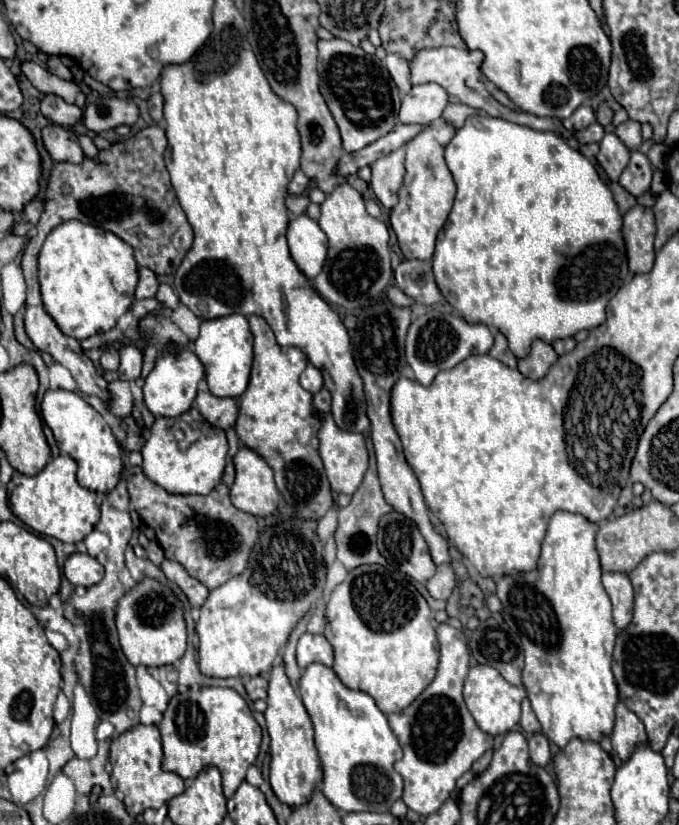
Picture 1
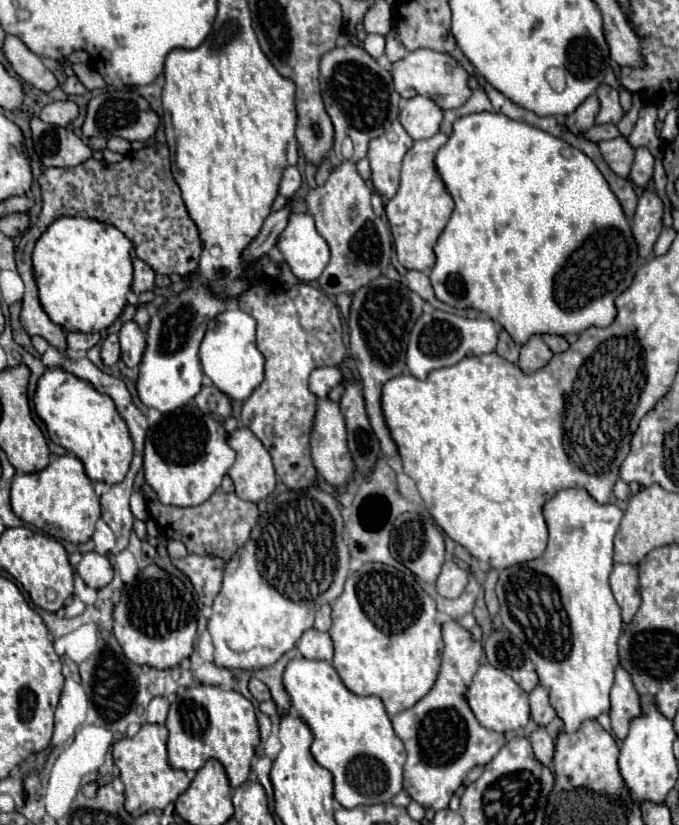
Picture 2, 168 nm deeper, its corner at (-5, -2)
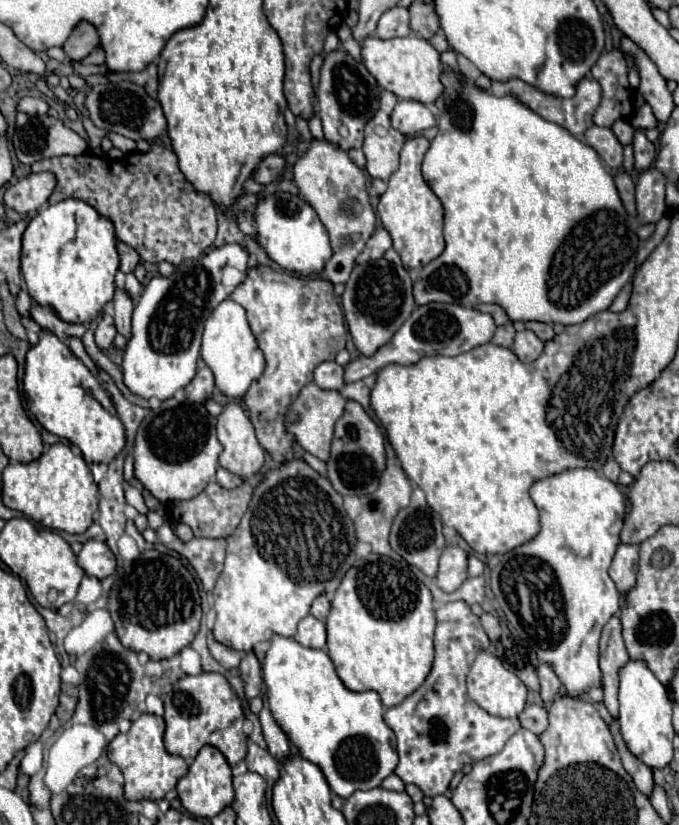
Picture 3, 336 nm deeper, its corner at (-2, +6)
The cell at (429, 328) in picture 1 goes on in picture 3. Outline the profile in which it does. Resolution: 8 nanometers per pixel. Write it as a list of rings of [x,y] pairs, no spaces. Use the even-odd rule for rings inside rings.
[[[430,303],[416,307],[412,315],[406,319],[406,323],[396,331],[396,335],[382,345],[374,355],[366,357],[360,355],[358,359],[350,361],[346,365],[346,383],[360,381],[368,375],[374,375],[388,363],[400,363],[400,365],[412,365],[418,359],[426,355],[460,355],[466,353],[478,345],[484,345],[494,335],[494,319],[488,313],[480,313],[472,307],[462,305],[448,305],[448,303]]]

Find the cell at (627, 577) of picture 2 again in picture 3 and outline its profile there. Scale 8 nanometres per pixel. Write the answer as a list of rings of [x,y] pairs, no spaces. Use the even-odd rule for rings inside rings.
[[[620,543],[610,565],[610,577],[622,593],[628,593],[634,587],[638,573],[638,545]]]

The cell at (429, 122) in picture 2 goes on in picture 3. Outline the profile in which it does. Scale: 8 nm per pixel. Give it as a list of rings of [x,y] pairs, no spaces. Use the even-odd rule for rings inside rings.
[[[400,101],[390,115],[390,123],[402,135],[414,135],[418,131],[434,127],[436,117],[426,105],[418,101]]]

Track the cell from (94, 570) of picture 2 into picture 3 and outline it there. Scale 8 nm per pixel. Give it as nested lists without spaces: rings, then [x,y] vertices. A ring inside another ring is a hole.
[[[90,539],[82,545],[82,551],[78,553],[78,565],[84,569],[86,575],[104,579],[114,573],[116,557],[104,541]]]

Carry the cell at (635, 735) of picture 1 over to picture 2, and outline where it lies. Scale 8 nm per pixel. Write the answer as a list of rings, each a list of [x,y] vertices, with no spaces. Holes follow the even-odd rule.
[[[615,669],[615,685],[611,689],[611,727],[617,739],[625,739],[629,725],[635,717],[641,715],[641,701],[633,687],[633,681],[625,669]]]

